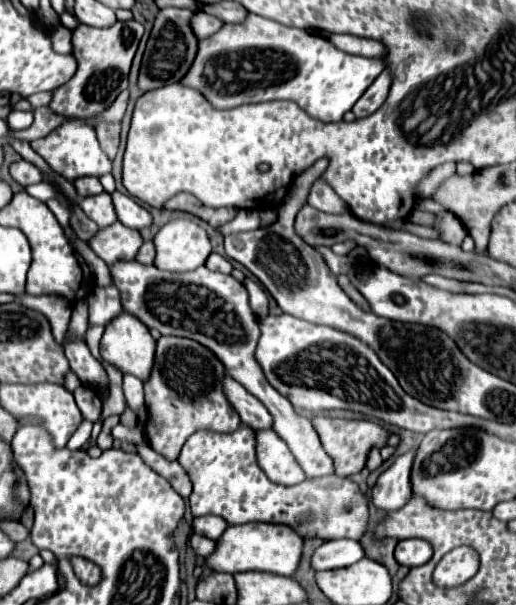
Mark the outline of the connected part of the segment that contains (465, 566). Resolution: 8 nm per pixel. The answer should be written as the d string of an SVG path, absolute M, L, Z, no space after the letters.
M459 547L443 555L439 565L435 567L433 579L439 587L455 587L469 581L479 569L479 555L475 549Z

